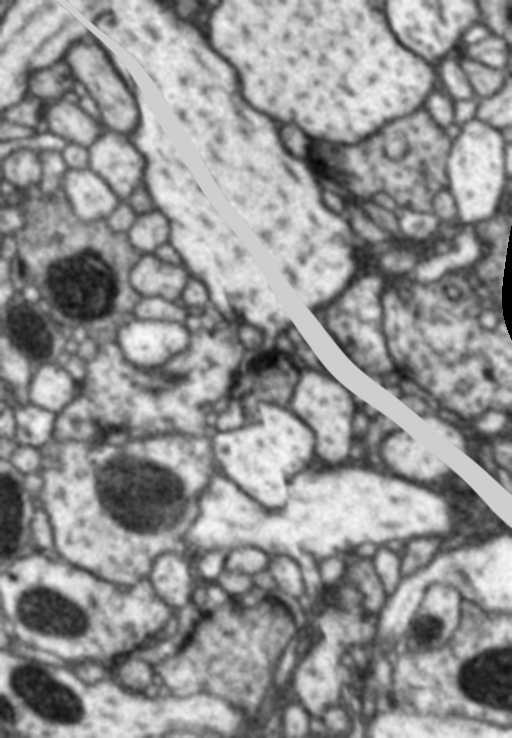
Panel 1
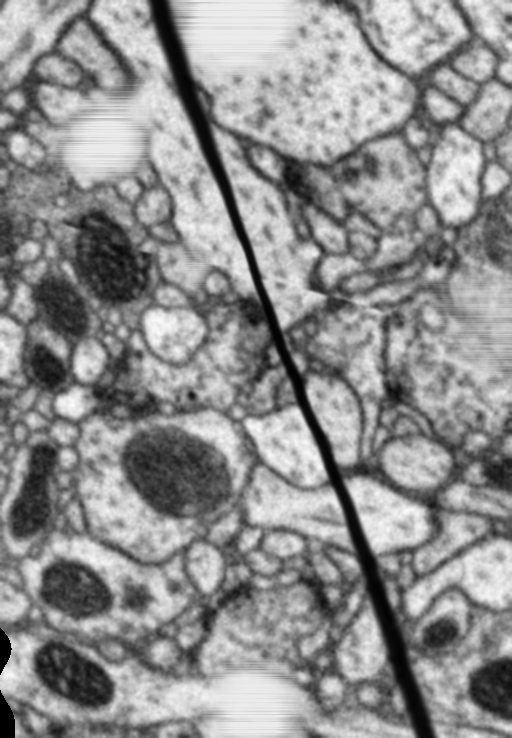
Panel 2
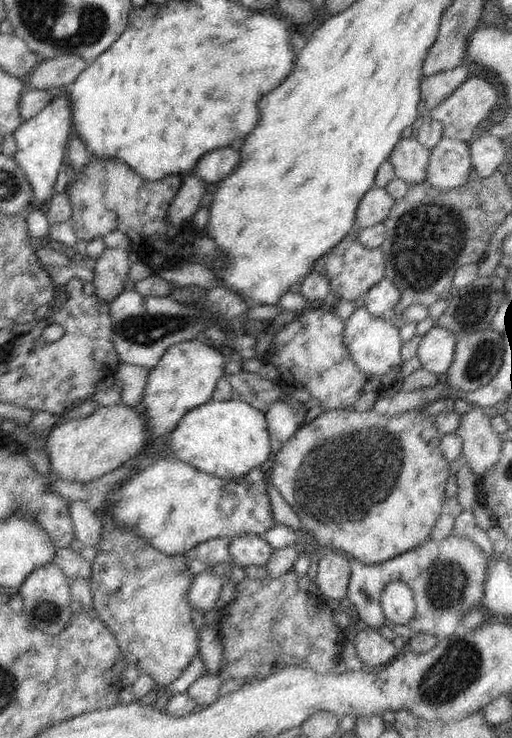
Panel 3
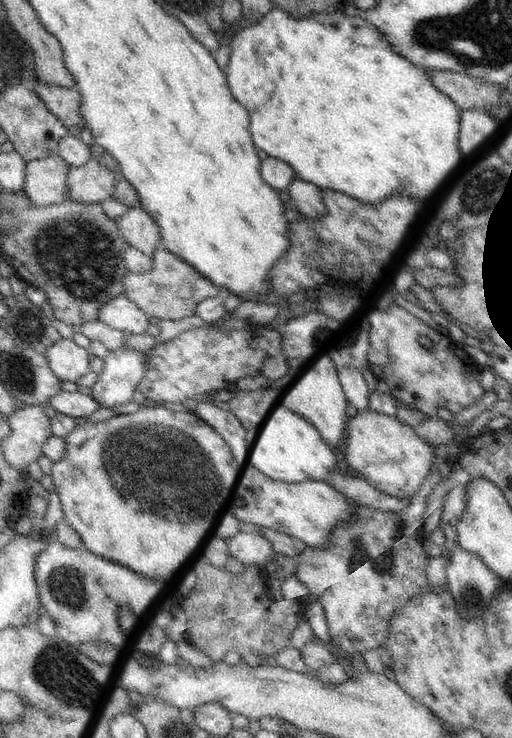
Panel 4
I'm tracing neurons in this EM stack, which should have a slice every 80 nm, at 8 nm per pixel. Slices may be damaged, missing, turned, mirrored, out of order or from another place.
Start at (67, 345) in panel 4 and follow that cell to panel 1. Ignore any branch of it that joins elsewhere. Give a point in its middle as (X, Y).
(53, 389)

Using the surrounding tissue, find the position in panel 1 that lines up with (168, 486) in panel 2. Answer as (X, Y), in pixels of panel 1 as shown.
(136, 507)

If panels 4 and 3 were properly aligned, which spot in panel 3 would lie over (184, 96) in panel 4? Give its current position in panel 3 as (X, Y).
(339, 78)

